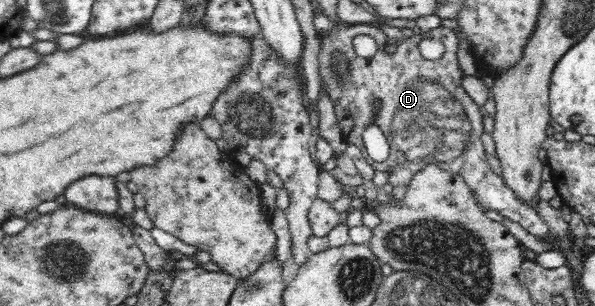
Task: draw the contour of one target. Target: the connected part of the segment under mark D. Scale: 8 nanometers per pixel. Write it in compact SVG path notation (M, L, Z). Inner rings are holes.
M341 23L341 24L337 24L337 25L336 25L336 26L333 26L333 27L332 27L332 28L331 28L331 29L330 29L330 30L328 30L328 31L327 31L327 32L326 32L326 33L324 33L324 34L321 34L321 38L320 38L320 40L321 40L321 43L320 43L320 50L319 50L319 53L318 53L318 61L319 61L319 77L321 77L321 84L323 84L323 83L324 83L324 84L325 84L325 87L326 87L326 90L327 90L327 95L329 95L329 99L331 99L331 101L332 101L332 104L333 104L333 109L334 109L334 112L335 112L335 115L336 115L336 116L337 116L337 119L338 119L338 121L337 121L337 125L338 125L338 126L339 126L339 131L341 131L341 137L342 137L342 139L343 139L343 140L344 140L344 141L345 141L345 142L346 142L346 143L354 143L354 144L355 144L355 145L356 145L356 146L357 146L357 147L358 147L358 148L359 148L359 149L360 149L360 150L361 150L361 151L362 151L362 152L363 152L363 153L364 153L364 154L365 154L365 156L366 156L366 160L367 160L367 161L368 161L368 163L370 163L370 164L371 164L371 165L372 165L372 168L373 168L373 169L374 169L374 170L377 170L377 171L389 171L389 181L388 181L388 183L389 183L389 185L391 185L391 187L393 187L393 198L394 198L394 199L395 199L395 200L403 200L403 199L404 199L404 198L405 198L405 195L406 195L406 192L407 192L407 189L408 189L408 188L409 188L409 185L410 185L410 183L411 183L411 181L412 181L412 180L413 180L413 177L414 177L414 176L415 176L415 173L417 173L417 171L421 171L421 170L422 170L422 169L424 169L424 168L425 168L425 165L426 165L426 164L428 164L428 163L429 163L429 161L432 161L432 160L433 160L433 161L435 161L435 162L437 162L437 163L439 163L439 164L441 164L441 165L446 165L446 167L447 167L447 168L448 168L448 169L449 169L449 170L450 170L450 171L452 171L452 172L453 172L453 173L456 173L456 174L457 174L457 175L459 175L459 176L461 176L461 178L463 178L463 180L465 180L465 182L466 182L466 183L467 183L467 186L469 186L469 188L470 188L470 189L471 189L471 192L472 192L472 193L473 193L473 195L474 195L474 197L475 197L475 200L476 200L476 201L477 201L477 204L479 204L479 206L480 206L480 207L481 207L481 210L483 210L483 212L485 212L485 211L497 211L497 213L500 213L500 214L501 214L501 215L502 215L502 216L503 216L503 218L504 218L504 217L505 217L505 218L507 218L507 219L509 219L509 220L511 220L511 221L513 221L513 223L518 223L518 224L519 224L519 225L521 225L521 227L522 227L522 228L523 228L523 229L525 229L525 230L527 230L527 231L529 231L529 233L531 233L531 235L534 235L534 236L535 236L535 237L538 237L538 239L539 239L539 240L540 240L540 241L545 241L545 242L546 242L546 243L550 243L550 245L556 245L556 246L557 246L557 247L560 247L560 246L561 246L561 245L560 245L560 242L559 242L559 240L558 240L558 238L557 238L557 236L556 236L556 235L555 235L555 234L553 234L553 233L552 233L552 231L551 231L551 230L549 230L549 227L548 227L548 226L547 226L547 224L545 224L545 221L544 221L544 220L543 220L543 219L542 219L542 218L541 218L541 217L540 217L540 216L539 216L539 215L538 215L538 214L537 214L537 213L536 213L536 212L535 212L535 211L534 211L534 209L533 209L533 208L532 208L532 207L530 207L530 205L529 205L529 204L527 204L527 203L524 203L524 201L523 201L523 200L519 200L519 197L516 197L516 196L515 196L515 195L514 195L514 192L513 192L513 191L511 191L511 190L509 190L509 187L507 187L507 185L506 185L506 183L505 183L505 182L503 182L503 179L502 179L502 177L501 177L501 176L500 176L500 177L499 177L499 175L497 175L497 174L495 174L495 173L494 173L494 172L493 172L493 169L492 169L492 168L491 168L491 165L490 165L490 164L489 164L489 161L488 161L488 160L487 160L487 154L486 154L486 153L485 153L485 148L483 148L483 143L482 143L482 142L481 142L481 135L483 135L483 132L484 132L484 131L485 131L485 129L484 129L484 123L485 123L485 119L483 119L483 115L482 115L482 113L481 113L481 111L480 111L480 109L479 109L479 106L478 106L478 105L477 105L477 104L475 104L475 101L473 101L473 99L472 99L472 98L471 98L471 97L470 97L470 96L469 96L469 95L468 95L468 94L467 94L467 92L465 92L465 90L463 90L463 87L462 87L462 86L461 86L461 79L463 79L463 77L464 77L464 75L463 75L463 71L462 71L462 70L461 70L461 68L459 68L459 62L457 62L457 50L458 50L458 38L457 38L457 36L458 36L458 35L457 35L457 34L456 34L456 33L455 33L455 32L454 32L454 30L453 30L453 29L450 29L450 28L445 28L445 27L444 27L444 26L442 26L442 25L441 25L441 26L439 26L439 27L438 27L438 28L435 28L435 29L433 29L433 30L431 30L431 31L427 31L427 32L421 32L421 33L419 33L419 34L417 34L417 33L415 33L415 34L413 34L413 35L412 35L412 36L411 36L411 37L406 37L406 38L405 38L405 37L404 37L404 38L403 38L403 40L402 40L402 41L400 41L400 42L399 42L399 43L396 43L396 49L395 49L395 52L394 52L394 53L393 53L393 54L389 54L389 53L387 53L387 52L385 52L385 45L387 45L387 41L389 41L389 38L388 38L388 37L387 37L387 36L386 36L386 35L385 35L385 33L384 33L384 32L383 32L383 31L382 31L382 30L381 30L381 29L380 29L380 27L379 27L379 25L376 25L376 24L374 24L374 25L372 25L372 24L345 24L345 23ZM357 35L369 35L369 36L371 36L371 37L373 37L373 38L375 38L375 42L377 42L377 53L375 53L375 55L373 55L373 57L370 57L370 58L365 58L365 57L359 57L359 56L358 56L358 55L356 55L356 52L355 52L355 51L354 51L354 48L353 48L353 45L352 45L352 39L353 39L353 38L354 38L354 37L357 37ZM425 37L429 37L429 38L439 38L439 39L440 39L440 40L443 40L443 44L446 44L446 50L447 50L447 65L449 65L449 64L454 64L454 65L455 65L455 69L445 69L445 68L444 68L444 67L442 67L442 66L441 66L441 65L438 65L438 63L436 63L436 62L432 62L432 61L431 61L431 60L425 60L425 59L423 59L423 57L422 57L422 56L421 56L421 55L420 55L420 54L419 54L419 51L418 51L418 43L419 43L419 42L420 42L420 41L421 41L421 39L425 39ZM335 52L337 52L337 54L343 54L343 56L345 56L345 79L341 79L341 77L339 77L339 75L338 75L338 73L336 73L336 72L335 72L335 71L334 71L334 68L333 68L333 67L334 67L334 66L333 66L333 65L332 65L332 63L331 63L331 61L333 61L333 56L334 56L334 53L335 53ZM375 102L379 102L379 109L374 109L374 103L375 103ZM371 122L375 122L375 124L377 124L377 126L379 126L379 128L381 128L381 131L382 131L382 132L383 132L383 133L384 133L384 134L385 134L385 135L386 135L386 138L387 138L387 139L388 139L388 142L389 142L389 143L390 143L390 145L391 145L391 149L390 149L390 154L389 154L389 157L388 157L388 158L387 158L387 159L385 159L385 161L375 161L375 160L374 160L374 159L373 159L373 158L371 158L371 157L368 157L368 156L367 156L367 155L366 155L366 147L365 147L365 146L364 146L364 141L363 141L363 140L362 140L362 133L363 133L363 132L364 132L364 131L365 131L365 129L367 129L367 127L369 127L369 124L370 124L370 123L371 123Z

